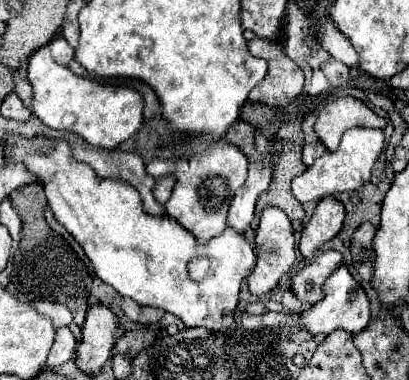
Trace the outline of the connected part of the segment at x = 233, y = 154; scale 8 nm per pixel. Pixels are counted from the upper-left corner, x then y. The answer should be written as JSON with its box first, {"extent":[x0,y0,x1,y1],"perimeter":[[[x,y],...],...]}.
{"extent":[147,141,247,243],"perimeter":[[[219,141],[209,145],[203,153],[191,155],[189,159],[153,159],[147,163],[147,173],[153,177],[175,175],[177,183],[173,187],[171,199],[165,203],[165,211],[171,219],[181,223],[189,233],[193,233],[201,243],[219,237],[227,227],[227,211],[235,191],[247,179],[247,157],[231,143]]]}

